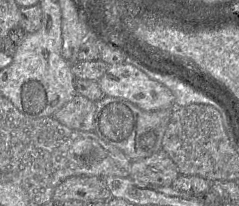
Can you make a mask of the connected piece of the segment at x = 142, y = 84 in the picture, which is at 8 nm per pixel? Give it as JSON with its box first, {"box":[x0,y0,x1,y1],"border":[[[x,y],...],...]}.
{"box":[98,63,176,110],"border":[[[129,63],[108,65],[98,83],[104,95],[128,100],[142,110],[176,106],[170,89]]]}

